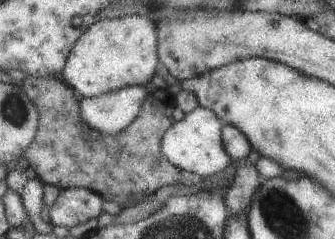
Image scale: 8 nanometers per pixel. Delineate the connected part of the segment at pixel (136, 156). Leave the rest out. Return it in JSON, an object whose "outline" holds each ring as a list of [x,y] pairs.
{"outline":[[[25,74],[16,84],[22,93],[34,103],[38,113],[38,127],[32,143],[26,147],[21,158],[28,161],[42,185],[51,184],[60,188],[85,188],[100,195],[105,202],[113,202],[121,209],[138,204],[138,201],[149,199],[161,186],[176,185],[179,183],[179,174],[176,167],[164,160],[160,154],[161,136],[174,123],[171,111],[174,106],[174,95],[165,89],[154,89],[148,92],[143,107],[136,118],[116,135],[103,135],[94,129],[90,135],[84,135],[88,125],[78,115],[79,96],[59,76],[33,77]]]}

